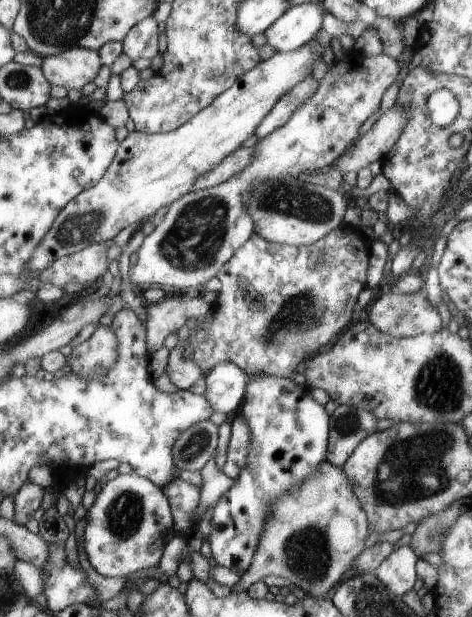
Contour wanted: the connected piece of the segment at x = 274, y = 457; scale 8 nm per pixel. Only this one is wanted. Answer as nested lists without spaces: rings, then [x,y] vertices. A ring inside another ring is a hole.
[[[254,374],[247,379],[243,401],[238,413],[246,420],[251,436],[244,467],[233,479],[232,486],[220,495],[216,505],[210,507],[210,531],[206,539],[210,543],[211,557],[218,565],[240,573],[250,566],[252,554],[257,546],[265,515],[271,499],[287,492],[296,482],[303,480],[318,464],[324,461],[329,432],[329,416],[323,406],[310,397],[308,387],[295,384],[288,378],[277,375]]]

